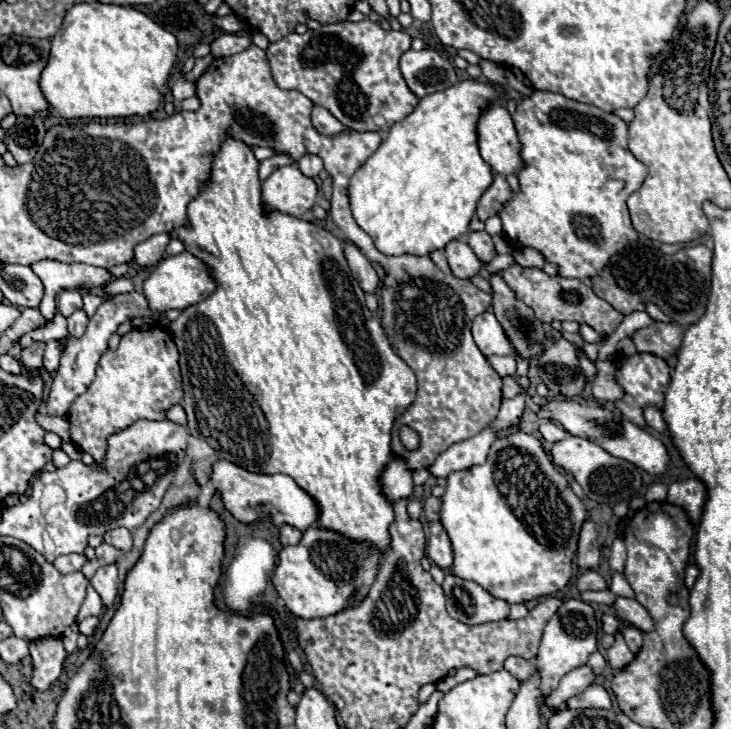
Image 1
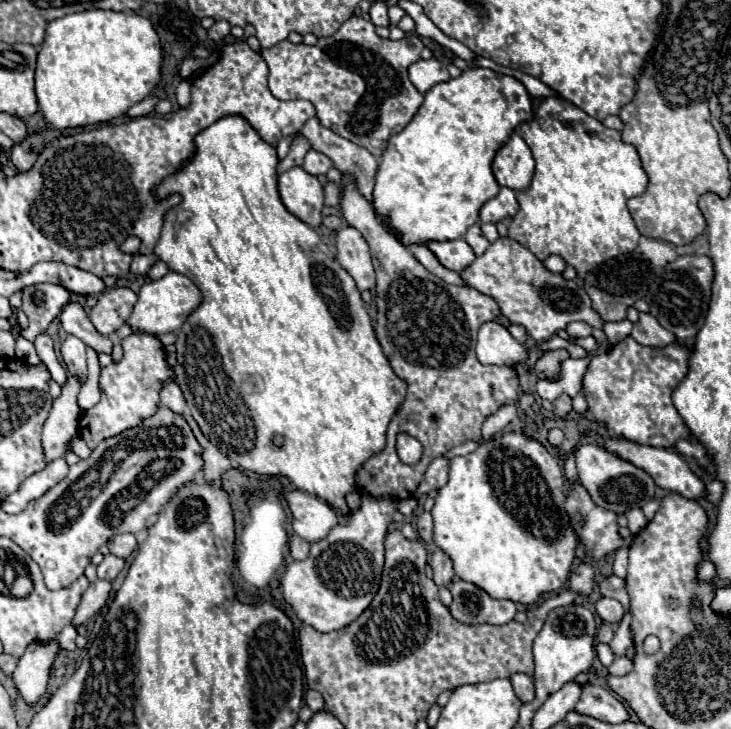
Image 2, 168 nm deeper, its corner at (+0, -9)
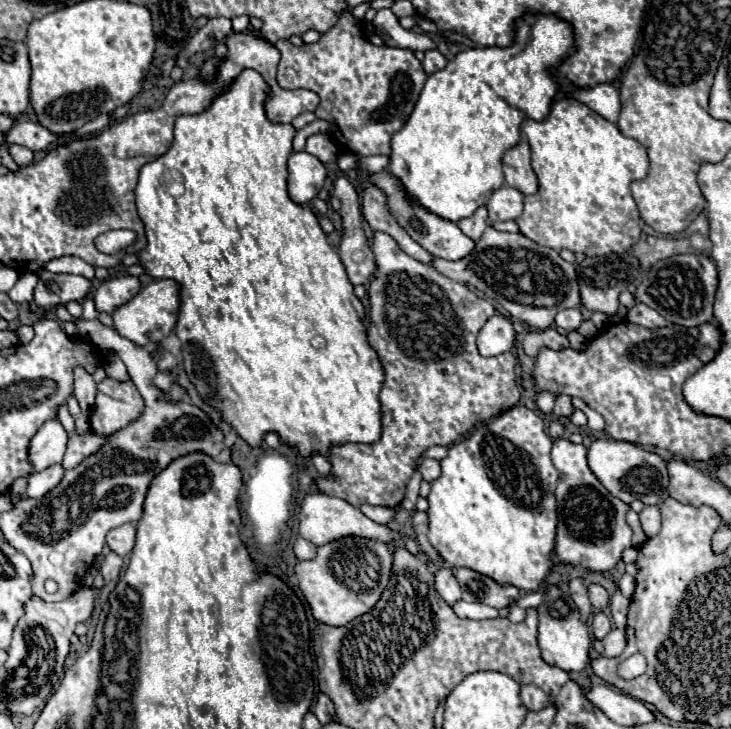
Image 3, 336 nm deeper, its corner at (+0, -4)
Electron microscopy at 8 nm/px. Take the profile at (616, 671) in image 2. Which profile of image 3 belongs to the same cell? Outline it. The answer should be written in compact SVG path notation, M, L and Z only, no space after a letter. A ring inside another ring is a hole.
M612 629L604 639L602 639L602 645L604 645L604 655L606 657L618 657L624 647L626 647L626 633L624 629Z

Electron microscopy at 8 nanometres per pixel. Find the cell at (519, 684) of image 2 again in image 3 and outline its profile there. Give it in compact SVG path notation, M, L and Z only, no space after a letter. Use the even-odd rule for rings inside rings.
M522 685L522 691L520 691L520 697L522 697L522 703L528 711L540 711L540 709L546 709L552 699L542 691L538 689L536 685Z

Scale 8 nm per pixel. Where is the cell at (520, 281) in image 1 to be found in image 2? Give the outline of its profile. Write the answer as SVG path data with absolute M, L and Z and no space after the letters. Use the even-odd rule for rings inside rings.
M500 236L490 248L478 256L462 274L464 282L478 292L492 296L502 316L512 324L522 324L536 342L544 342L570 322L586 322L592 328L604 328L604 320L592 308L590 296L574 280L564 280L562 274L548 272L542 262L512 238Z

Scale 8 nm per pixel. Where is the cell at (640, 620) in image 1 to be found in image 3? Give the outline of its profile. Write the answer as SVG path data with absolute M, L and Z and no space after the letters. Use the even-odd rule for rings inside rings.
M594 583L588 585L588 597L590 597L590 603L592 603L594 609L604 611L608 607L610 597L608 597L608 591L602 585L594 585Z

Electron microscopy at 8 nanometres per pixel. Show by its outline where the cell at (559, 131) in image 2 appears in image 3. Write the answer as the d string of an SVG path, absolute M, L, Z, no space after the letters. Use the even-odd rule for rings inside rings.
M574 97L558 99L546 121L524 119L520 129L530 143L532 169L540 183L536 195L524 197L524 213L516 219L520 233L538 245L546 245L556 251L570 249L572 253L586 253L590 257L626 253L640 239L640 215L630 193L630 181L646 177L646 149L636 139L624 137L614 123L606 121Z

